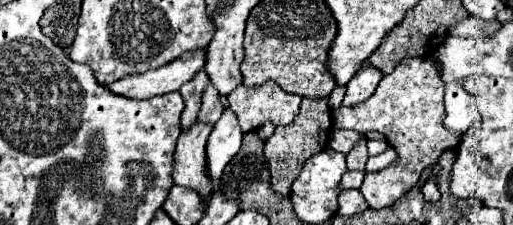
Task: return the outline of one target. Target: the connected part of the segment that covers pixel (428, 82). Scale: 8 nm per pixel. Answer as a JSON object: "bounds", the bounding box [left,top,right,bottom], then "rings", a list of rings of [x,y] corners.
{"bounds":[333,59,459,209],"rings":[[[405,59],[397,69],[385,75],[369,101],[355,107],[339,107],[333,111],[333,127],[345,123],[347,129],[365,134],[367,131],[379,131],[387,137],[389,145],[397,151],[399,161],[389,169],[379,173],[369,173],[363,179],[361,193],[371,209],[381,209],[393,205],[403,193],[407,193],[421,177],[425,167],[437,163],[439,155],[447,149],[453,149],[459,143],[459,137],[453,137],[445,127],[445,109],[443,109],[443,81],[439,71],[431,61],[425,59]]]}

